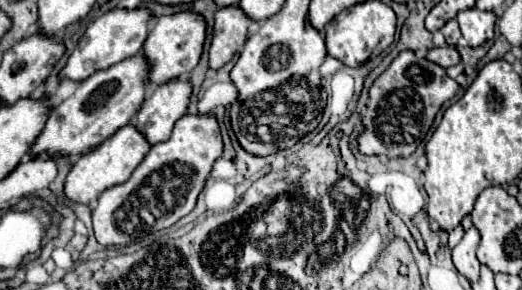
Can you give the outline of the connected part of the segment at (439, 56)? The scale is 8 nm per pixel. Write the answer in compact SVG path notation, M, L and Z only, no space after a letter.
M443 46L443 48L431 48L427 52L427 60L435 62L435 64L439 64L443 68L449 68L449 66L461 62L461 56L453 46Z

